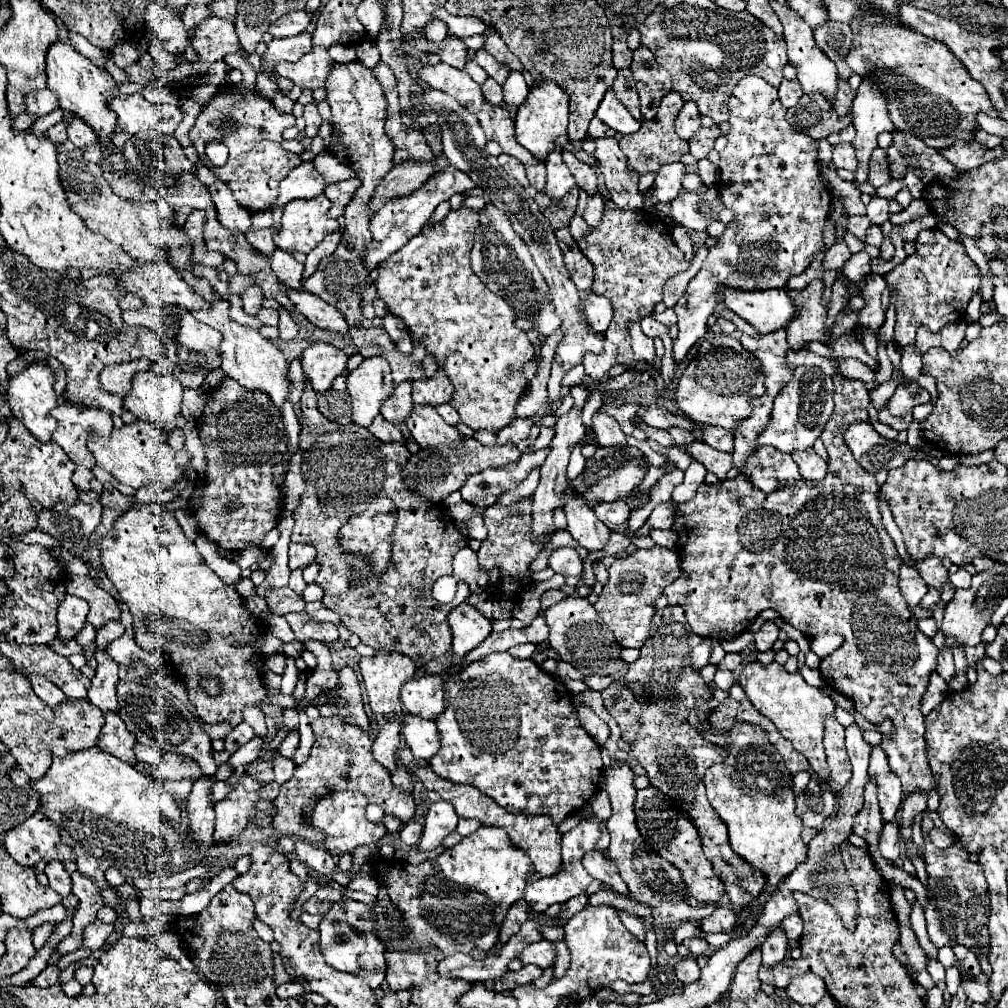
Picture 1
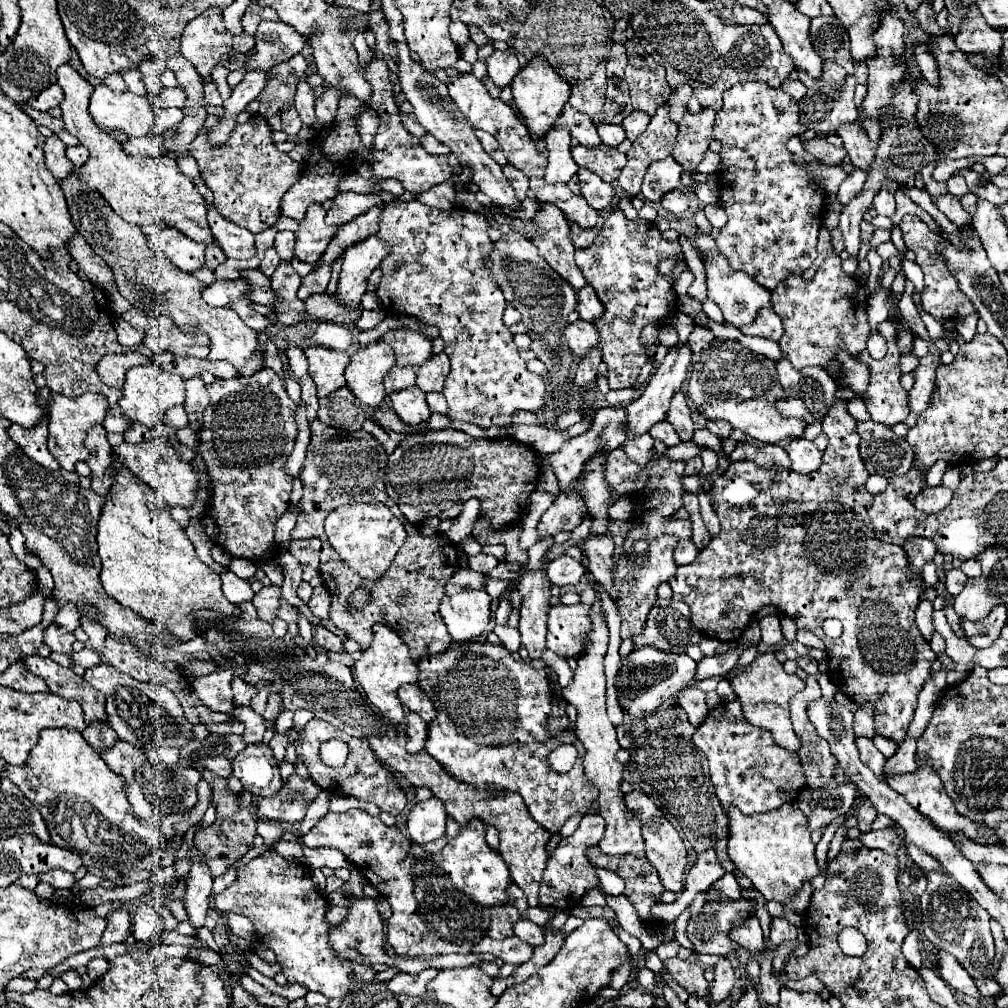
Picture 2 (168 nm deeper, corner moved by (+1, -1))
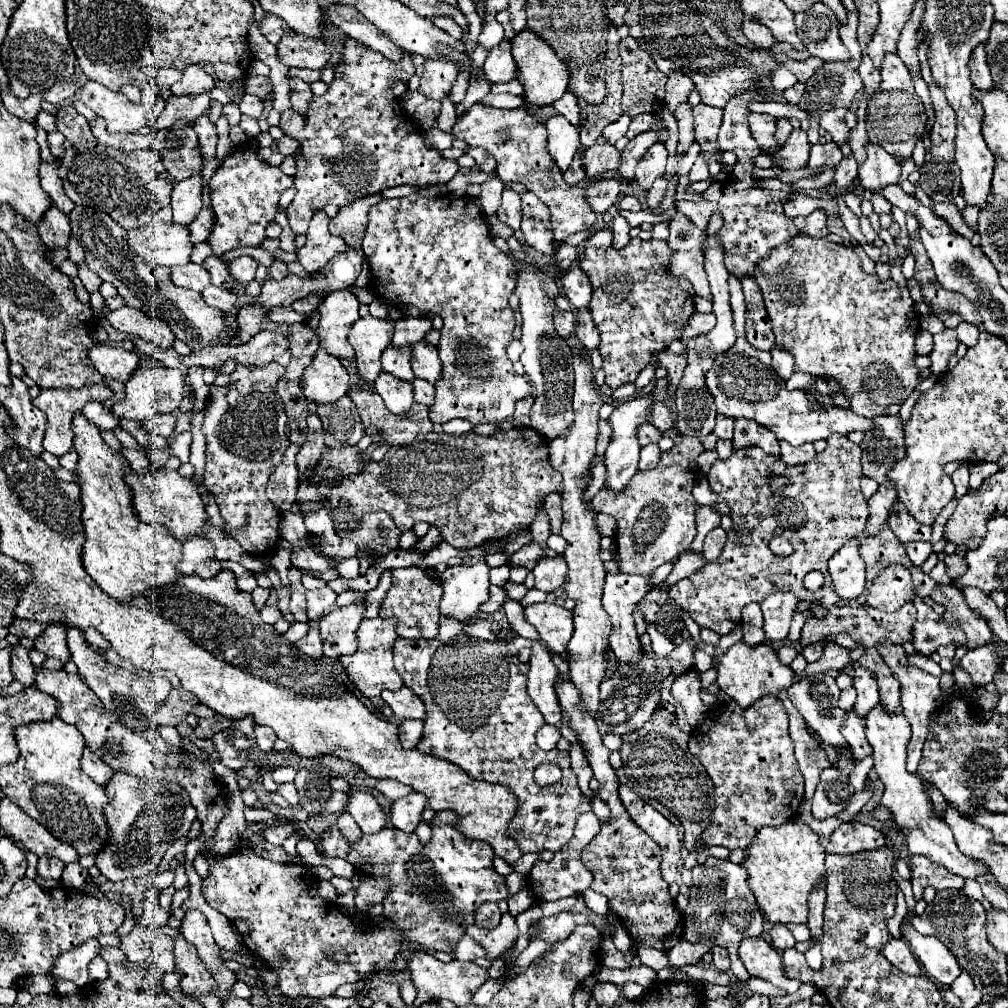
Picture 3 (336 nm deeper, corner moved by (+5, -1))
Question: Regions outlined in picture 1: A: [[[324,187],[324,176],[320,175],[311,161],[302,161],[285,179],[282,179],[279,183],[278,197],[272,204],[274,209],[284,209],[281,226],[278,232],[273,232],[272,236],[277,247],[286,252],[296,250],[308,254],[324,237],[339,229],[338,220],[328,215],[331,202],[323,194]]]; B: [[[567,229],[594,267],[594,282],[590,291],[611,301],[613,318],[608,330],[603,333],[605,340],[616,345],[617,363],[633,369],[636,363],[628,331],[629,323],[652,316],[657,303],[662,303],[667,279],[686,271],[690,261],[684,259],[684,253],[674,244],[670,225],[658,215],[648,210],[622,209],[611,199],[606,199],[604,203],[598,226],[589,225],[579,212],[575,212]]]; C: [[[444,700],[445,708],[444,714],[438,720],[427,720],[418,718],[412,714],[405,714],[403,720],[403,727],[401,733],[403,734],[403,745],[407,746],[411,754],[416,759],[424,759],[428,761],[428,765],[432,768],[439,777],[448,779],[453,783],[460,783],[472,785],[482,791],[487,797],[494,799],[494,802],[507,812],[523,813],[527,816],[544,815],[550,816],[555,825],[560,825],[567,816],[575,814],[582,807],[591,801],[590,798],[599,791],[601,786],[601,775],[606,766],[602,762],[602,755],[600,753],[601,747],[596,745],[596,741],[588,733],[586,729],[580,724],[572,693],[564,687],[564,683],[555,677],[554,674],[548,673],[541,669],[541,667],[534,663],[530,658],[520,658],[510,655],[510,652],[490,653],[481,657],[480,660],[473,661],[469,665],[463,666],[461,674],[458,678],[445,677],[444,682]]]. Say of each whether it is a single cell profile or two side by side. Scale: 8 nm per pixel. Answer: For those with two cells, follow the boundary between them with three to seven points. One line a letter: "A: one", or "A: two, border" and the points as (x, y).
A: two, border (323, 194), (310, 198), (296, 198), (287, 202), (282, 207)
B: one
C: two, border (436, 720), (440, 745), (437, 752), (428, 761)

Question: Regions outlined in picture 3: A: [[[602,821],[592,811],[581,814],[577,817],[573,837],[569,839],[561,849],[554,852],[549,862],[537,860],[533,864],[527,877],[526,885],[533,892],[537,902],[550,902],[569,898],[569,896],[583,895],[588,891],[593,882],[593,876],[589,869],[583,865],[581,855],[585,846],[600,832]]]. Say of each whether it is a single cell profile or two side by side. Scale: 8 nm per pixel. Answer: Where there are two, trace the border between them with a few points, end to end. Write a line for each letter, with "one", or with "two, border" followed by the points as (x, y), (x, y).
A: one

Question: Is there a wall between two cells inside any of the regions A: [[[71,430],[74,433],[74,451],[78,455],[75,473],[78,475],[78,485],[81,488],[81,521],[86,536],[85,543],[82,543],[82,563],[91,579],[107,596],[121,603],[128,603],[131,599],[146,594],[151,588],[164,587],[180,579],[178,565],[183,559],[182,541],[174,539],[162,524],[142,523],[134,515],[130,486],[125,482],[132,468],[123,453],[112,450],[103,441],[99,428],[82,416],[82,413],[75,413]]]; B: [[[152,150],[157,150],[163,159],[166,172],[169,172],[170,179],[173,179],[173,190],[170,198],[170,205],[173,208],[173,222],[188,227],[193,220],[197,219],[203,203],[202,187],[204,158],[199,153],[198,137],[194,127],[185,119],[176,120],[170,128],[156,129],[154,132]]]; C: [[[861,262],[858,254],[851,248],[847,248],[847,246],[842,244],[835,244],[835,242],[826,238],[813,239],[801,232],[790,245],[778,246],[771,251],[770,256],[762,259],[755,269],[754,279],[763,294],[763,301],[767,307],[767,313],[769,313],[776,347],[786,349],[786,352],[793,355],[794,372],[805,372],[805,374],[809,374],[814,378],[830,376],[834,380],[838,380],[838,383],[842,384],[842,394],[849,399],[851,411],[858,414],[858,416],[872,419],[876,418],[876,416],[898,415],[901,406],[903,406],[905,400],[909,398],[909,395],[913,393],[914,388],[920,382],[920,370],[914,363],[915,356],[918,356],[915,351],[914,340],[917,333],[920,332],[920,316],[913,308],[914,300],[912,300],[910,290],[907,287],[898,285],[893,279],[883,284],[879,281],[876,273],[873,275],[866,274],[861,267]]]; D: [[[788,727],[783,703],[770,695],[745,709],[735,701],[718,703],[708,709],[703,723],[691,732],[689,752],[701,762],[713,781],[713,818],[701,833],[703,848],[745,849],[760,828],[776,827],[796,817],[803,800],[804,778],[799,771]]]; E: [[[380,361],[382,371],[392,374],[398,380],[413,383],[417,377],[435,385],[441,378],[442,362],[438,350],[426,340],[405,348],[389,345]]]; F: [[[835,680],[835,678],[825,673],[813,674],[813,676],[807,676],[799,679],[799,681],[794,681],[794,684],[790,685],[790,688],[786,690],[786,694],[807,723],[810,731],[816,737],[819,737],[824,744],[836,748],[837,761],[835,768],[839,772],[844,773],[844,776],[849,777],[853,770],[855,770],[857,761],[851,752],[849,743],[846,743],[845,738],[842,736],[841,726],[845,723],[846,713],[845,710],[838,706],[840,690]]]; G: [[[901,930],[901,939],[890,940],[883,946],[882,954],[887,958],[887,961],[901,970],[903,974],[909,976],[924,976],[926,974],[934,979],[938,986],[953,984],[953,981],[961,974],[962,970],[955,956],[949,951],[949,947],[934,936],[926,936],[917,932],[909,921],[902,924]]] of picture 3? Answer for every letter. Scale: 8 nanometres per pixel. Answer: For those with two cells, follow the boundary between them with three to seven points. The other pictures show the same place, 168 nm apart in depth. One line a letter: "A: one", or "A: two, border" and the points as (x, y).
A: one
B: two, border (200, 171), (194, 171), (174, 185)
C: one
D: one
E: two, border (412, 347), (409, 364), (415, 376)
F: one
G: two, border (902, 937), (913, 955), (925, 973)

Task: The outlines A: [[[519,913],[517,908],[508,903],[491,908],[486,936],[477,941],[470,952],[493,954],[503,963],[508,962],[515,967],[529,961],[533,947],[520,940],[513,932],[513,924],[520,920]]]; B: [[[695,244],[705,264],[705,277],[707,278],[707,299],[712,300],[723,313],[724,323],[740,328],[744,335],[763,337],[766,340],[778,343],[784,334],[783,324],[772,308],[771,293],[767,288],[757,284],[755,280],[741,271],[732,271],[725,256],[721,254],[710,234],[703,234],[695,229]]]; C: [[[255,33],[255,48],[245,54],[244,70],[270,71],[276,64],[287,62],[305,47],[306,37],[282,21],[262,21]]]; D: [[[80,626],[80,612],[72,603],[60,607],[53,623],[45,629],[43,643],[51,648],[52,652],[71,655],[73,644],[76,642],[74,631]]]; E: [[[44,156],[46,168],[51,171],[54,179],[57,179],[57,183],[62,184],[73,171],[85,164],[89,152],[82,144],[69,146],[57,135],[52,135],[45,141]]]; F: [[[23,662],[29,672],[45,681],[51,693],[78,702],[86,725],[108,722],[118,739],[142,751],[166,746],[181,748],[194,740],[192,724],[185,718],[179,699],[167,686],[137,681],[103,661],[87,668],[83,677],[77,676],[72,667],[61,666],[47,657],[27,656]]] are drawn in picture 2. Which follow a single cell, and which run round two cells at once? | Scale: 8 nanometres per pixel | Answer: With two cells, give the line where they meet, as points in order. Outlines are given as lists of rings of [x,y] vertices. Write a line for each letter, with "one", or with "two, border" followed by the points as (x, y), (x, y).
A: two, border (486, 935), (496, 939), (514, 935)
B: two, border (771, 307), (764, 307), (751, 323), (745, 324), (740, 328)
C: one
D: one
E: two, border (66, 145), (64, 155), (75, 169)
F: two, border (81, 677), (104, 695), (107, 721)

